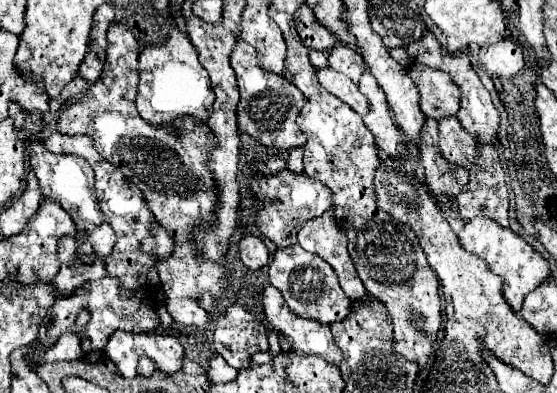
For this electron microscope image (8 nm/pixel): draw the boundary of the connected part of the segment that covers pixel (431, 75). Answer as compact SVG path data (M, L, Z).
M412 64L408 76L418 86L422 100L420 110L430 118L456 116L460 108L460 88L454 86L452 78L446 72L428 68L424 64Z

